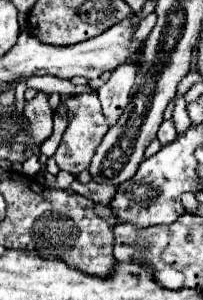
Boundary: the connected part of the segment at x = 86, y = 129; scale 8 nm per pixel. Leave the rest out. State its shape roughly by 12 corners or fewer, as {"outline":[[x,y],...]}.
{"outline":[[96,93],[62,97],[68,127],[54,159],[78,175],[106,135]]}

